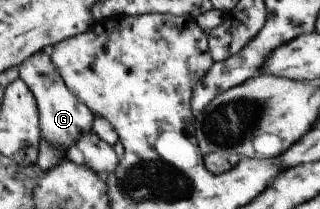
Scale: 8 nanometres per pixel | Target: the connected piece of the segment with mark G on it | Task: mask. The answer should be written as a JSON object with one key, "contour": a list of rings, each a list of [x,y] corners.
{"contour":[[[43,49],[35,51],[17,67],[18,78],[25,83],[36,102],[40,139],[50,145],[67,149],[81,133],[91,131],[93,113],[67,88],[47,52]]]}

